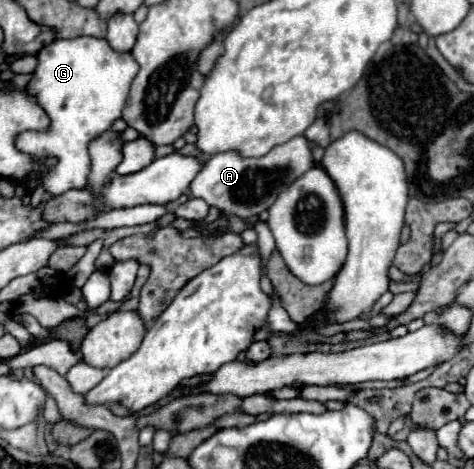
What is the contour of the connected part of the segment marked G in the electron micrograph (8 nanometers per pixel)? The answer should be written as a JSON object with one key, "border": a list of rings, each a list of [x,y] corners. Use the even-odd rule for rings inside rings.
{"border":[[[74,37],[74,39],[56,39],[52,45],[46,45],[38,53],[38,67],[34,71],[34,77],[28,83],[28,91],[38,99],[42,109],[50,115],[50,129],[34,133],[26,131],[18,137],[18,149],[24,153],[34,155],[36,159],[46,159],[46,157],[58,157],[58,165],[54,165],[46,177],[44,177],[44,189],[50,195],[56,193],[66,193],[68,189],[82,189],[86,187],[86,177],[90,169],[88,161],[88,141],[92,137],[98,137],[104,133],[116,119],[122,117],[122,109],[126,107],[128,93],[132,79],[138,73],[138,63],[132,57],[132,53],[120,53],[114,51],[106,39],[98,37]]]}

